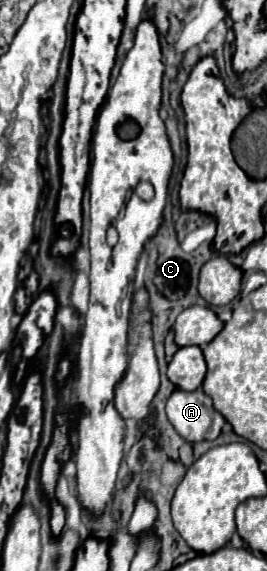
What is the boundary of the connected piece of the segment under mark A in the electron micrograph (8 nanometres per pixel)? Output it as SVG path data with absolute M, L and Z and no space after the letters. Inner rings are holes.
M174 390L166 402L170 424L186 442L216 440L224 426L224 418L212 408L212 400L202 392Z

